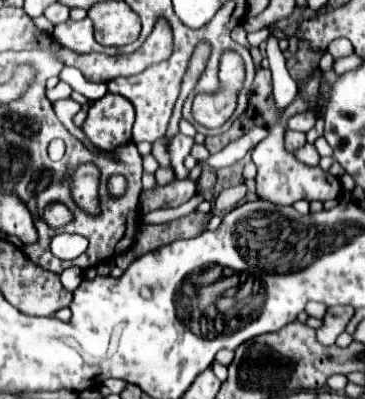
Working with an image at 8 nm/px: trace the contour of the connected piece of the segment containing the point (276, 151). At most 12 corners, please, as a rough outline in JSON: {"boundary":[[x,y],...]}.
{"boundary":[[283,126],[253,148],[257,196],[333,200],[339,178],[285,150]]}

